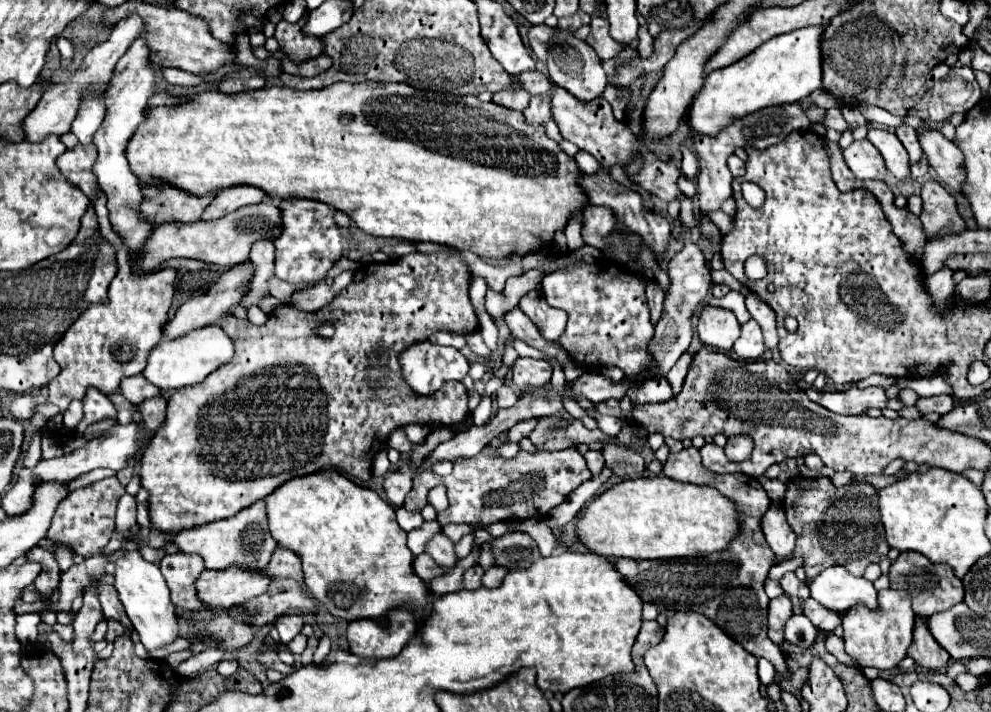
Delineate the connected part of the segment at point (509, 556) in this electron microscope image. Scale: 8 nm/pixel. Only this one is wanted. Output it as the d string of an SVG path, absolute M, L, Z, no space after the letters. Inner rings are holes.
M508 532L500 538L488 542L494 554L494 566L502 566L506 570L528 568L532 560L536 560L536 546L528 534Z

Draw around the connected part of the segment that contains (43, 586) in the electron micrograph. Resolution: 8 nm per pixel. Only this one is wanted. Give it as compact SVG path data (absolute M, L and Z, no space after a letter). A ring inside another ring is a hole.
M36 546L36 548L28 550L26 558L28 558L30 562L40 562L40 564L42 564L42 572L40 572L40 576L36 578L34 586L36 586L36 590L38 590L40 594L44 594L46 598L50 598L52 592L54 592L54 590L58 588L58 584L60 584L60 568L58 568L58 564L56 564L54 554L50 554L48 550Z

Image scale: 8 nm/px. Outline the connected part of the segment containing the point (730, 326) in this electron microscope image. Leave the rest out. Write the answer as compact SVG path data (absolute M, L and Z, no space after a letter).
M704 306L698 318L698 338L706 348L730 352L740 336L740 324L730 310Z

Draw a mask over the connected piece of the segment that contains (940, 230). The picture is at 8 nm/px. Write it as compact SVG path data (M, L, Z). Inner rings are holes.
M924 182L922 200L924 210L920 222L928 238L934 238L934 234L962 234L966 230L965 221L956 210L954 196L940 182Z

